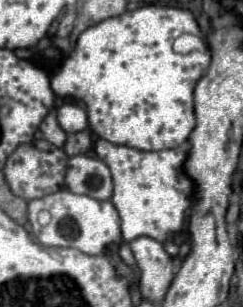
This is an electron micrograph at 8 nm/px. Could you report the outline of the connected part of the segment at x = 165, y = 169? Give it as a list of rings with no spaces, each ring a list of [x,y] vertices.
[[[97,139],[95,153],[105,161],[113,175],[111,203],[121,217],[121,243],[131,243],[137,237],[151,237],[159,243],[167,243],[183,229],[187,209],[193,207],[197,191],[195,181],[185,173],[185,149],[141,153],[137,149],[109,145],[109,141]]]

